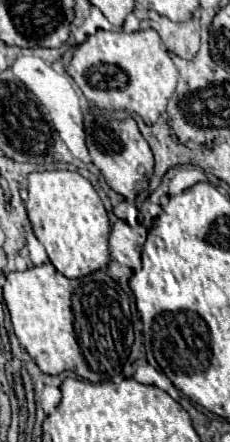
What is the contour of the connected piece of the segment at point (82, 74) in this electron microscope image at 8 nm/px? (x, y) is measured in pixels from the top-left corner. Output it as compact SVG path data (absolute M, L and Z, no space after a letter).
M151 28L131 34L123 30L99 30L75 48L69 74L95 106L137 112L145 124L157 122L157 118L165 112L167 100L175 92L179 78L169 52L161 44L157 32Z

